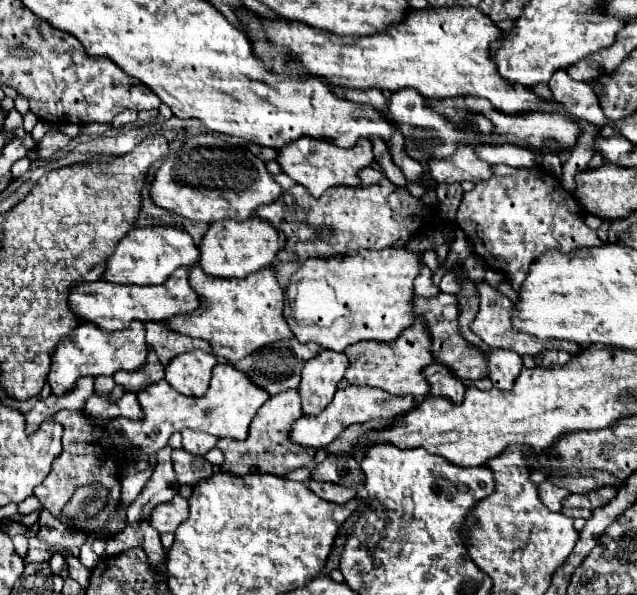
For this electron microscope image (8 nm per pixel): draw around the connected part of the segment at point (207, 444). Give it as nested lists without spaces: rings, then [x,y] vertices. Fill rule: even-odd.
[[[181,431],[181,435],[183,435],[183,449],[193,455],[205,455],[209,449],[217,445],[217,439],[213,439],[213,435],[197,431]]]

